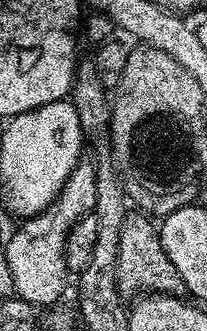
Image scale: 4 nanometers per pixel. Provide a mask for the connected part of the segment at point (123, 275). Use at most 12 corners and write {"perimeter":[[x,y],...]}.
{"perimeter":[[148,214],[119,227],[119,291],[180,296],[185,286]]}

